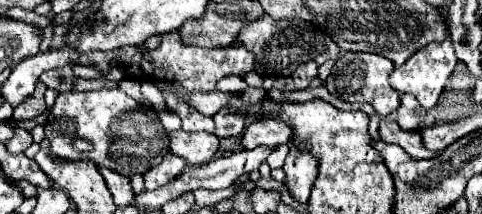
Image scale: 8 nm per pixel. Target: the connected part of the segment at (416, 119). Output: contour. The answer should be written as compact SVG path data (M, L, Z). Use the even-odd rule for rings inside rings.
M401 94L401 106L397 108L397 124L403 130L417 130L425 118L427 110L423 110L423 106L419 106L417 98L411 94Z

